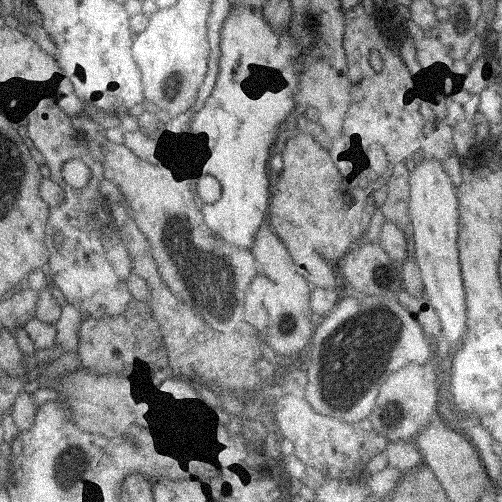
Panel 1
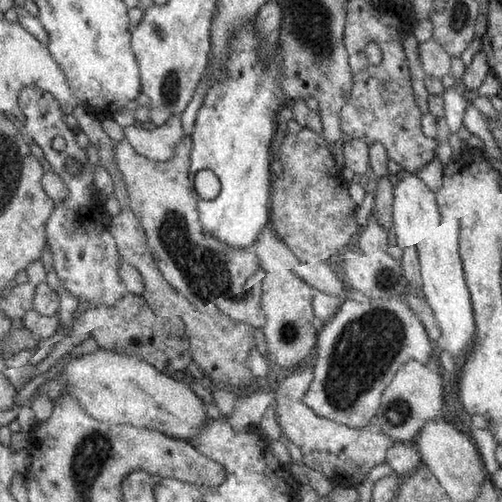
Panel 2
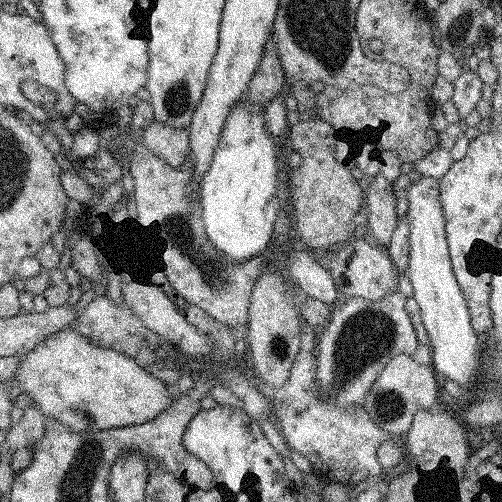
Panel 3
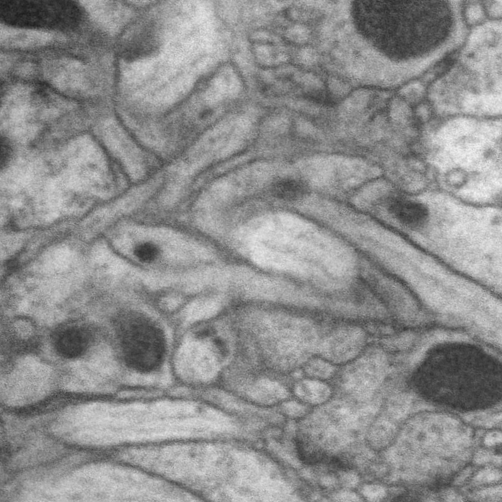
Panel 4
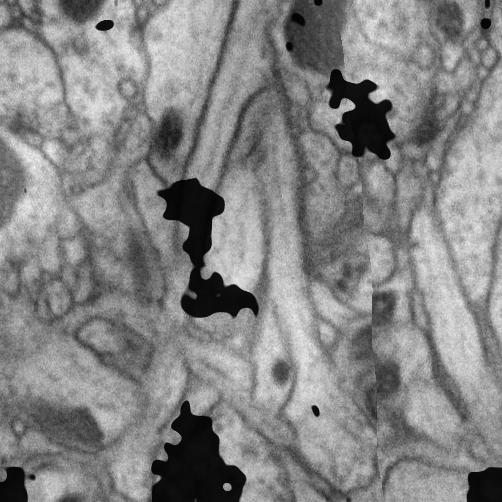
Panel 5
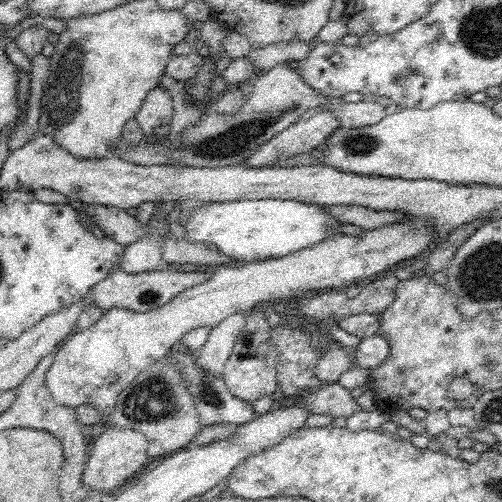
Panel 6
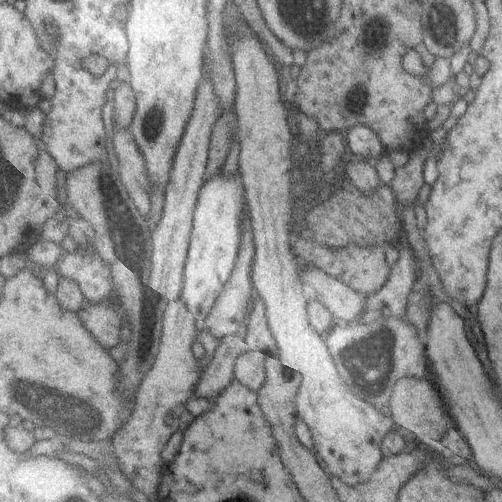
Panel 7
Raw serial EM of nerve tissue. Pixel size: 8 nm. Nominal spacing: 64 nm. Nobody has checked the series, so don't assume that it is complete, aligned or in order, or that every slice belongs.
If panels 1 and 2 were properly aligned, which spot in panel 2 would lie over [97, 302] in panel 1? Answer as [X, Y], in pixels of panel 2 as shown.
[96, 298]

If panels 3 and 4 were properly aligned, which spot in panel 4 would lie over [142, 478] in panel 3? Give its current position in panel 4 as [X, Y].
[61, 86]

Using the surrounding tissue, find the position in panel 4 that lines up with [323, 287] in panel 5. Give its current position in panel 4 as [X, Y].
[212, 313]

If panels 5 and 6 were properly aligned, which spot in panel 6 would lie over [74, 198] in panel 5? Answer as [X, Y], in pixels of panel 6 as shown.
[286, 63]

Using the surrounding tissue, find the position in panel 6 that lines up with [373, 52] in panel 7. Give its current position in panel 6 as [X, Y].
[464, 347]

